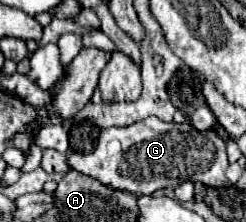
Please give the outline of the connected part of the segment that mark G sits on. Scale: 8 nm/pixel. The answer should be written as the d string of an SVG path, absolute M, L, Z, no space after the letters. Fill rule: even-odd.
M147 117L127 127L109 127L99 135L99 143L91 153L67 155L67 165L79 173L99 179L121 191L135 195L151 195L161 187L177 187L183 181L201 181L207 187L221 187L227 177L225 141L215 131L197 131L191 123L163 123Z

